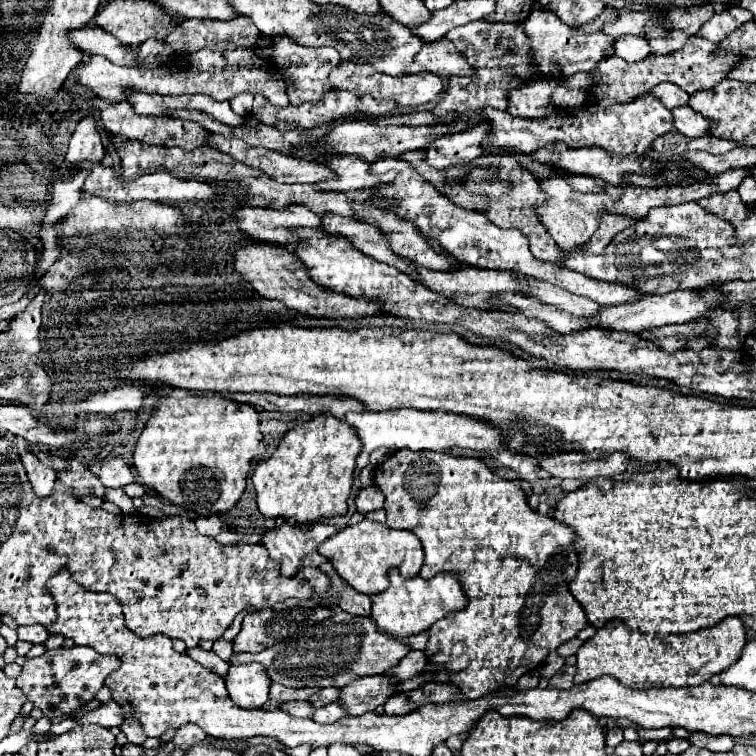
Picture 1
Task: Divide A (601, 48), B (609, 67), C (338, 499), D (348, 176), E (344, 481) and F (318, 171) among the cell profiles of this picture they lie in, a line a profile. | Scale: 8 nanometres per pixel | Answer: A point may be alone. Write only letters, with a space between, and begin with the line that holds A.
A
B
C E
D
F

